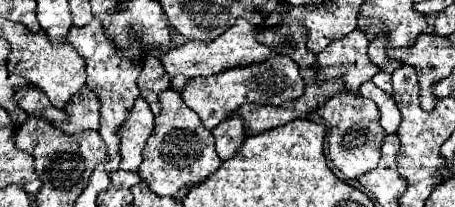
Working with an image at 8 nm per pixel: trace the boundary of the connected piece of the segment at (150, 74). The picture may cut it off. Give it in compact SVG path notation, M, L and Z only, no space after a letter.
M147 55L145 63L143 63L143 69L139 73L137 85L139 85L141 97L147 101L152 113L157 117L161 112L158 94L159 91L171 87L171 75L163 69L159 59L155 59L153 55Z

